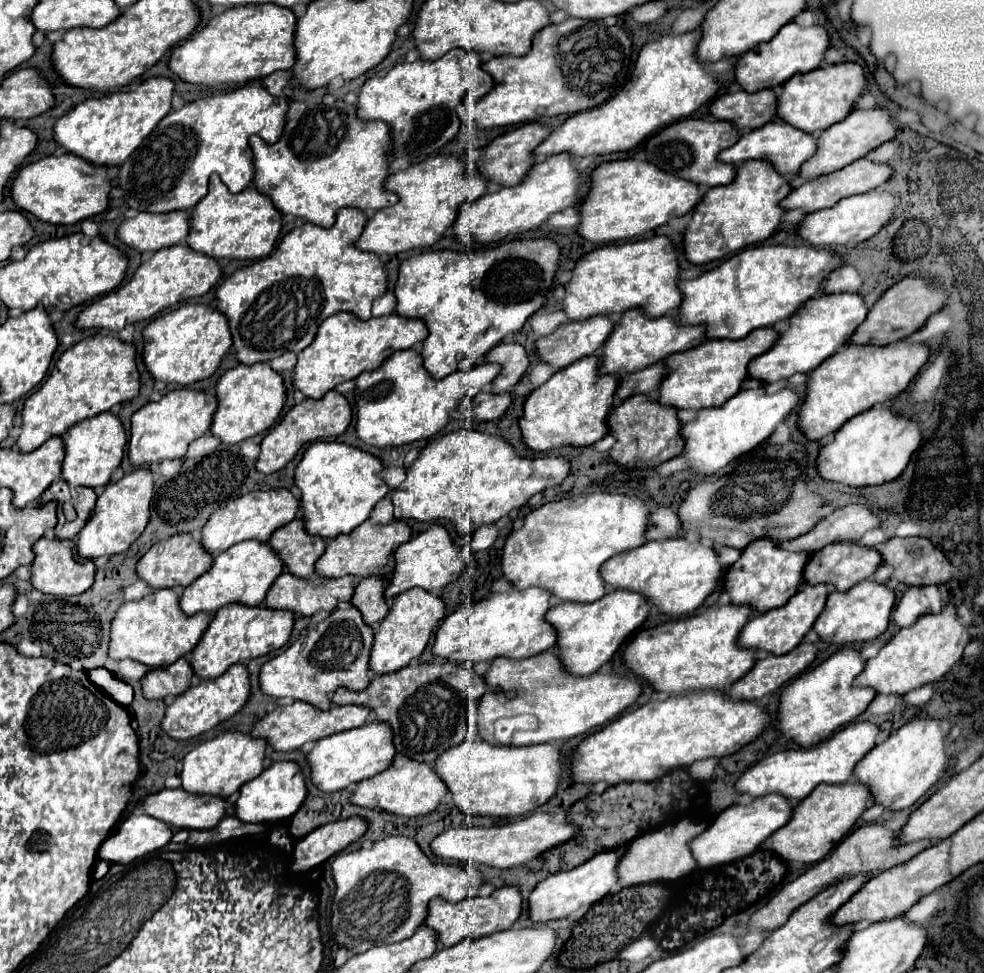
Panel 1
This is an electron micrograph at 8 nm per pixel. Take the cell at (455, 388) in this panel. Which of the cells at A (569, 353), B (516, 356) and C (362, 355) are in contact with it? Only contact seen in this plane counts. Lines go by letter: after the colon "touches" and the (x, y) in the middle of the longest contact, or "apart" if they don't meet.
A: apart
B: touches (495, 375)
C: touches (384, 361)

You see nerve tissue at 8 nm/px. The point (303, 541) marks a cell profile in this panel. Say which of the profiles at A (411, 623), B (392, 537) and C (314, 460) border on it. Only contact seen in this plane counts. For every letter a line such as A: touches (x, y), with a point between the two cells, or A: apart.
A: apart
B: touches (319, 557)
C: touches (309, 533)

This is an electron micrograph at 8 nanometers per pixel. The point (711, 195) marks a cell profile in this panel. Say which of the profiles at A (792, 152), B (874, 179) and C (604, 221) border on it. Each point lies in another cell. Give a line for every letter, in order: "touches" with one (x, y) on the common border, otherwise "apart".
A: touches (768, 163)
B: touches (782, 200)
C: touches (697, 203)

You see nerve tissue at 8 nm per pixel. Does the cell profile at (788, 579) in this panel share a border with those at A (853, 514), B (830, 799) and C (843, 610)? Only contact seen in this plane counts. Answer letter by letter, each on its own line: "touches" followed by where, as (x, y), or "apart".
A: touches (793, 551)
B: apart
C: apart

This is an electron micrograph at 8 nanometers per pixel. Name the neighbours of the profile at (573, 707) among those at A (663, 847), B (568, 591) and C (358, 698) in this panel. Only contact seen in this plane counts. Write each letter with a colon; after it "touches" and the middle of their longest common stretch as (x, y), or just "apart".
A: apart
B: apart
C: touches (486, 687)

